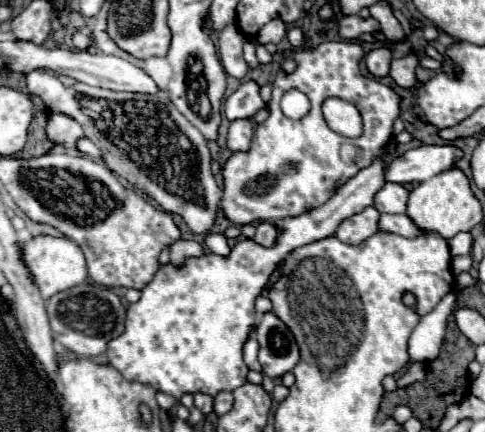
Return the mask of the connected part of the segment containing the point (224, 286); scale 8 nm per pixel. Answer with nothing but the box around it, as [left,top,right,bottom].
[108,119,406,397]

